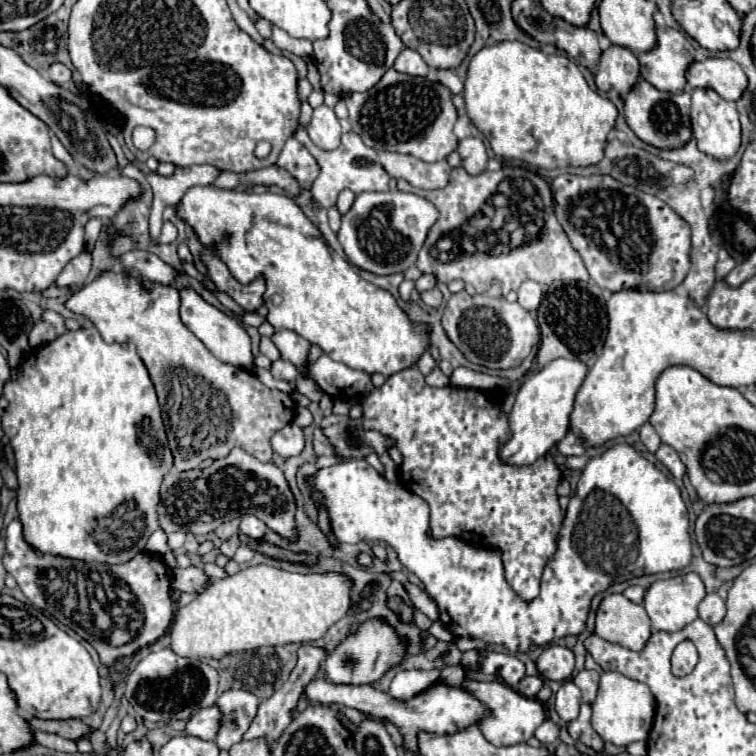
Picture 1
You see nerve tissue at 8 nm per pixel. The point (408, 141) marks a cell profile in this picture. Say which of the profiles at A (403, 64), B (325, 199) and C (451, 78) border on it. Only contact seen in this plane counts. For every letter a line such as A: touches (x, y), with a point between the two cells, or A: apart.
A: touches (408, 74)
B: touches (362, 140)
C: touches (443, 84)

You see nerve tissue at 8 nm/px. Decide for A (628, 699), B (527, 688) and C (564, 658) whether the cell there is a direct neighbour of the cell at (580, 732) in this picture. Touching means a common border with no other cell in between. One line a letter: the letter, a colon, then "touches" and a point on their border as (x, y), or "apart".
A: touches (593, 727)
B: apart
C: apart

